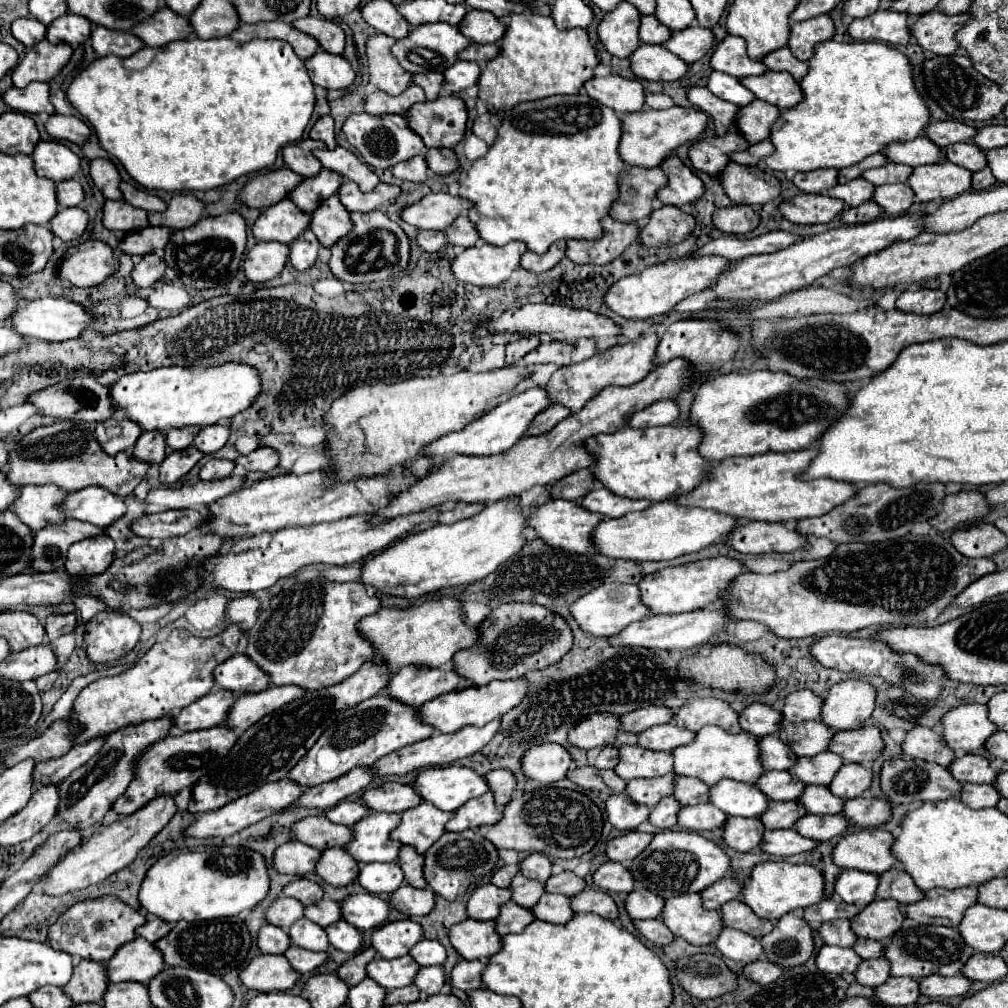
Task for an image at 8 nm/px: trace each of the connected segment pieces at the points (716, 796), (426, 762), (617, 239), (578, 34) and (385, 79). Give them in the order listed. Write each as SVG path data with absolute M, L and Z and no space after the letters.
M721 779L711 785L709 803L731 817L759 817L767 809L769 799L751 783Z
M501 717L489 721L487 725L483 727L461 727L461 731L455 731L455 733L435 733L419 743L413 743L413 745L407 745L399 751L393 751L389 753L387 757L379 759L375 765L373 765L373 771L377 773L377 777L385 777L385 775L403 775L403 773L409 773L409 771L415 771L415 769L421 769L421 767L435 767L435 765L447 765L447 763L453 763L457 759L463 759L463 757L469 757L469 755L475 755L477 751L481 751L491 739L493 735L497 735L501 727Z
M609 215L601 219L603 237L601 239L569 239L567 241L567 257L573 263L595 263L605 265L619 257L629 243L637 239L639 225L637 223L623 223L611 219Z
M537 13L509 15L499 47L501 51L497 59L485 63L481 79L477 81L479 99L487 103L491 113L515 107L521 101L535 101L551 95L575 95L583 83L593 77L593 67L597 65L595 49L583 29L561 31L551 17Z
M371 35L367 39L369 83L387 95L399 95L411 83L411 73L407 73L389 51L393 43L395 39L389 35Z

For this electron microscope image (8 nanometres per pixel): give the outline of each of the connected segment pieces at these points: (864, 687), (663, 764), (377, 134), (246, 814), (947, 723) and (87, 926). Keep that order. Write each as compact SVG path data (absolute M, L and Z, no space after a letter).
M859 679L833 685L823 699L819 721L829 729L857 729L875 709L875 689Z
M621 745L619 747L619 763L615 765L615 773L625 779L637 777L661 777L673 771L673 757L665 751L651 751L639 745Z
M369 113L349 115L343 123L343 133L347 135L347 141L359 151L363 161L375 169L391 169L393 165L407 161L415 155L425 155L427 151L421 137L409 129L405 117L401 115L369 115Z
M279 779L277 783L265 783L257 791L253 791L241 799L235 799L233 803L223 805L221 809L201 813L199 819L189 827L189 835L191 837L229 837L229 835L245 829L247 825L253 825L277 811L283 811L289 805L293 805L301 797L303 791L305 791L305 787L297 787L297 783L289 783L289 779Z
M975 703L951 709L941 719L941 725L943 743L951 751L963 753L975 753L985 745L987 737L997 731L997 727L987 719L987 707Z
M99 897L99 899L89 899L83 903L73 905L69 911L65 911L53 927L49 927L47 941L59 949L65 951L73 957L79 959L91 959L99 963L107 963L117 947L121 947L127 941L135 939L135 929L145 923L145 917L131 909L129 905L121 903L115 897Z

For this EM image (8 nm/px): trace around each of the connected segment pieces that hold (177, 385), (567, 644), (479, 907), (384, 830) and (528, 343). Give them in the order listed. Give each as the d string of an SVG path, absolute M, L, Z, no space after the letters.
M225 363L217 367L181 367L181 365L159 367L147 373L125 375L111 385L111 397L115 407L125 411L127 419L139 423L141 429L145 431L155 431L155 429L167 431L173 427L187 427L187 425L197 425L197 427L215 425L249 409L259 395L261 395L261 377L257 375L257 369L241 363Z
M505 603L487 615L479 627L479 641L459 651L453 667L479 687L493 679L517 679L533 669L545 669L569 653L571 647L573 631L561 615L537 603Z
M491 883L473 889L467 901L467 917L475 921L491 921L497 917L499 907L511 899L509 889L499 889Z
M371 811L365 815L365 819L357 821L351 831L353 839L343 845L343 849L353 855L359 863L387 863L397 859L397 851L401 843L391 841L389 833L399 825L401 815L399 813L375 813Z
M531 335L531 337L521 337L513 343L507 345L507 363L515 363L515 361L521 361L523 355L527 355L529 351L533 351L537 345L539 345L539 337L537 335Z

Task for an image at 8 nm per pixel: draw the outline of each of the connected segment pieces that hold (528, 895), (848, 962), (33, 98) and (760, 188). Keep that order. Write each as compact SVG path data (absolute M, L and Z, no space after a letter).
M519 873L513 877L513 883L511 883L509 889L513 891L513 899L511 901L517 901L517 905L521 905L525 909L533 907L539 901L539 897L545 893L543 891L543 883L527 879L527 877L519 875Z
M823 945L815 957L815 963L821 971L837 973L837 975L853 973L861 961L863 959L853 949L841 949L831 945Z
M29 83L25 89L11 87L3 93L3 101L13 109L21 113L55 113L53 105L49 103L49 85L47 83Z
M729 163L717 179L735 205L763 205L779 195L779 181L761 167Z

